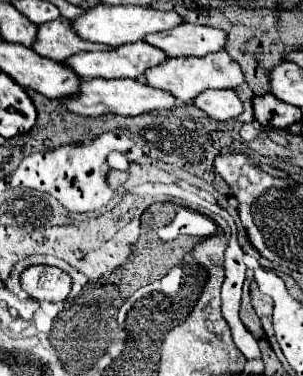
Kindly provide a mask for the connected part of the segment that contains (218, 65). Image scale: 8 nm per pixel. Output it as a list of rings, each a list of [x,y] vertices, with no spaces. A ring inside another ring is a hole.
[[[219,51],[219,53],[209,53],[205,57],[167,59],[161,65],[147,69],[145,83],[149,87],[171,93],[175,99],[179,99],[183,103],[191,103],[205,89],[235,89],[237,85],[243,83],[243,73],[241,73],[241,67],[231,57],[227,57],[225,51]]]

